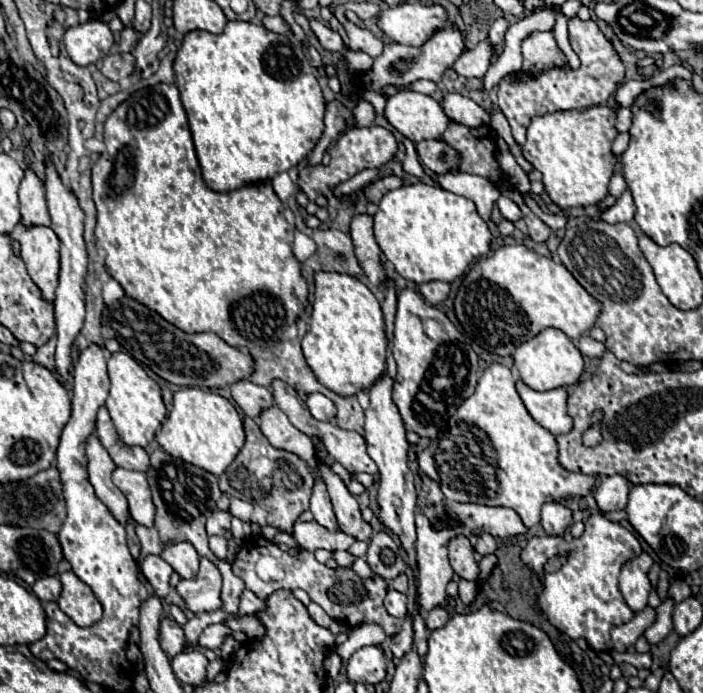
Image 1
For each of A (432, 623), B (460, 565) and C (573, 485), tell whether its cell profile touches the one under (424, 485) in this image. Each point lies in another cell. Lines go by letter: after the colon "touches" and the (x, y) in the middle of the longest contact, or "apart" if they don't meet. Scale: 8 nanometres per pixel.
A: touches (433, 608)
B: touches (447, 549)
C: touches (505, 506)

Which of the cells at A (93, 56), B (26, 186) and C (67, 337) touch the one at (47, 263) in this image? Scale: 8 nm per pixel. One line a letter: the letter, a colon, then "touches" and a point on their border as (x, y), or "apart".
A: apart
B: touches (34, 224)
C: touches (59, 260)

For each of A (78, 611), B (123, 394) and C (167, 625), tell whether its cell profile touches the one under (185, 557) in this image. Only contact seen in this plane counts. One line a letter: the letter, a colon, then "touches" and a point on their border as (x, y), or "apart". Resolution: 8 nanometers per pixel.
A: apart
B: apart
C: apart

